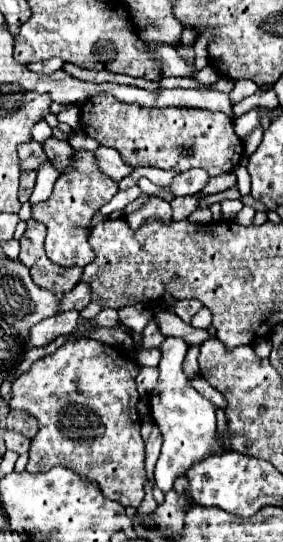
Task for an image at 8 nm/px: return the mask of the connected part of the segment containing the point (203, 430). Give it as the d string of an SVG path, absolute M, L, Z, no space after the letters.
M165 338L161 344L163 356L159 362L159 382L151 394L151 416L163 434L161 456L155 464L155 482L163 492L169 492L173 480L185 474L191 464L223 452L223 448L215 444L215 406L189 386L189 380L181 370L187 348L187 342L181 338Z

